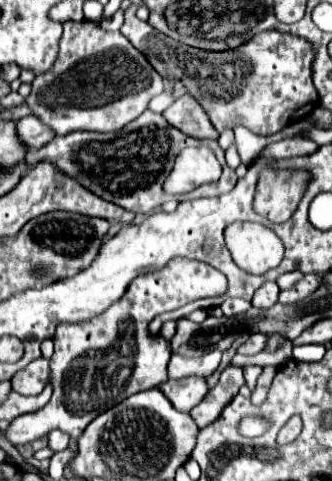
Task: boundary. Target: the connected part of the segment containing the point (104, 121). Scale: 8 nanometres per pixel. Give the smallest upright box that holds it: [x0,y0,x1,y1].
[26,21,164,135]

